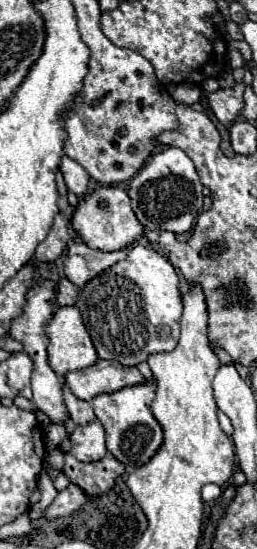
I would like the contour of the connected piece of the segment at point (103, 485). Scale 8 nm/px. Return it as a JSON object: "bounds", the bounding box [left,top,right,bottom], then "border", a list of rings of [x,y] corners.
{"bounds":[64,453,124,499],"border":[[[66,453],[64,459],[64,475],[74,485],[82,487],[82,491],[86,491],[86,495],[90,495],[92,499],[96,495],[108,493],[114,487],[116,479],[124,473],[124,465],[118,463],[110,453],[96,463],[82,463],[70,453]]]}

